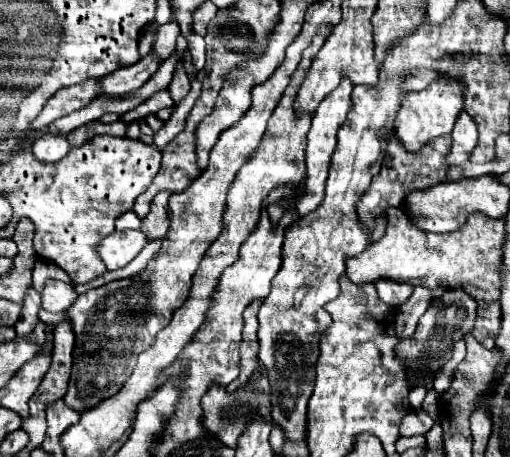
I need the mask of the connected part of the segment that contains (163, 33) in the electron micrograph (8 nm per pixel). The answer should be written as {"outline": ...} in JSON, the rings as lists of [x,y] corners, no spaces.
{"outline":[[[173,21],[173,23],[165,23],[165,25],[161,25],[159,29],[157,29],[157,33],[155,33],[155,37],[153,37],[153,51],[157,51],[159,53],[159,57],[161,57],[161,61],[165,61],[165,59],[169,59],[171,57],[171,53],[173,53],[173,49],[175,49],[175,39],[177,39],[177,43],[187,43],[187,39],[183,37],[183,35],[179,35],[181,31],[179,31],[179,23],[177,21]]]}

